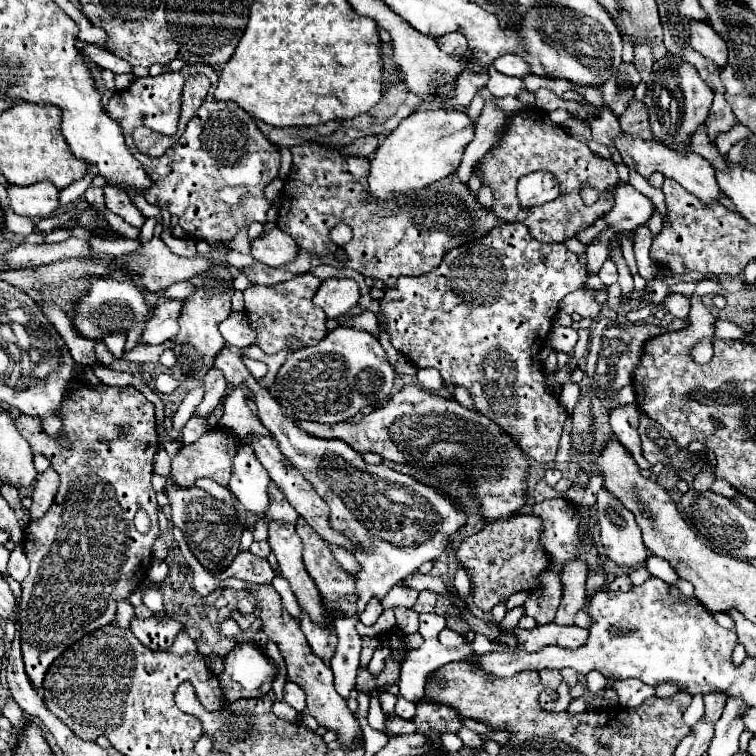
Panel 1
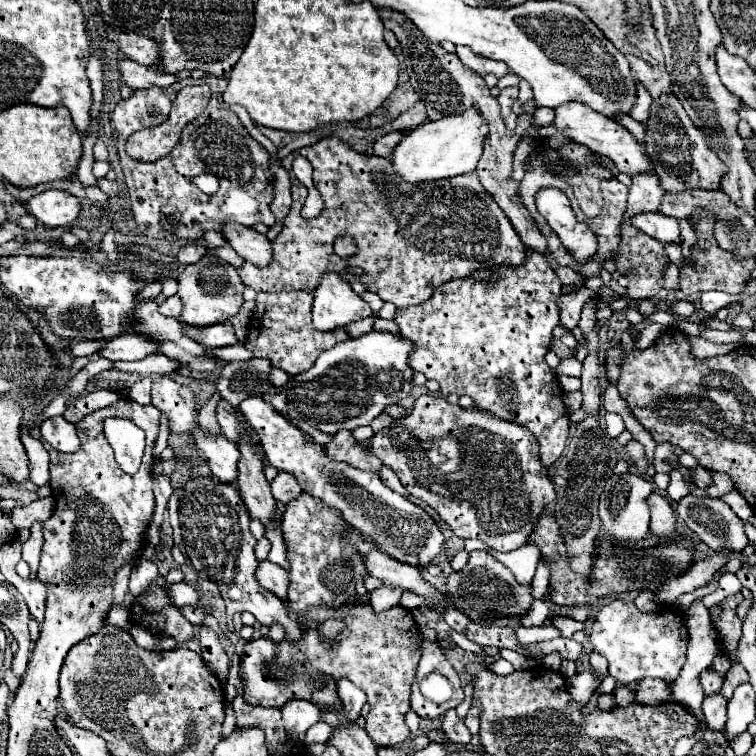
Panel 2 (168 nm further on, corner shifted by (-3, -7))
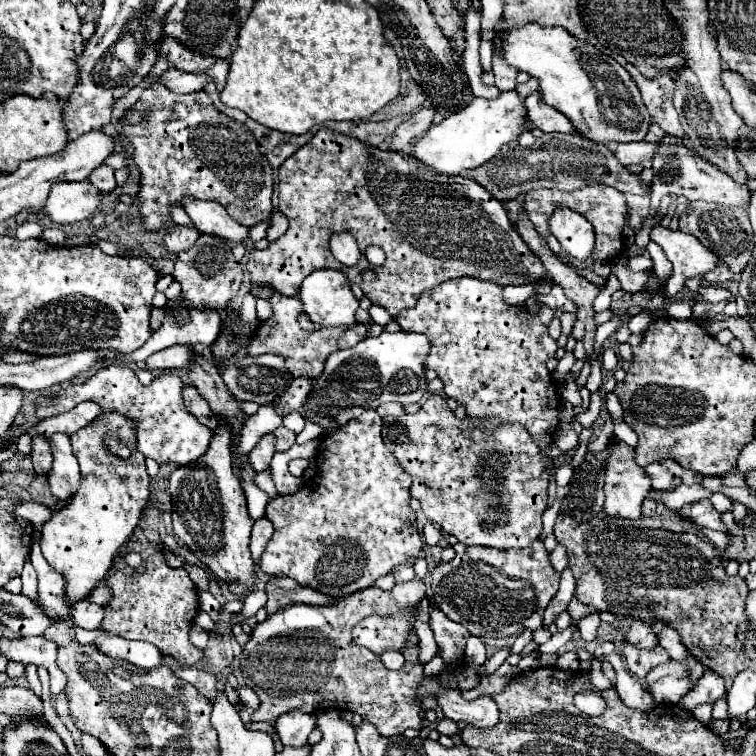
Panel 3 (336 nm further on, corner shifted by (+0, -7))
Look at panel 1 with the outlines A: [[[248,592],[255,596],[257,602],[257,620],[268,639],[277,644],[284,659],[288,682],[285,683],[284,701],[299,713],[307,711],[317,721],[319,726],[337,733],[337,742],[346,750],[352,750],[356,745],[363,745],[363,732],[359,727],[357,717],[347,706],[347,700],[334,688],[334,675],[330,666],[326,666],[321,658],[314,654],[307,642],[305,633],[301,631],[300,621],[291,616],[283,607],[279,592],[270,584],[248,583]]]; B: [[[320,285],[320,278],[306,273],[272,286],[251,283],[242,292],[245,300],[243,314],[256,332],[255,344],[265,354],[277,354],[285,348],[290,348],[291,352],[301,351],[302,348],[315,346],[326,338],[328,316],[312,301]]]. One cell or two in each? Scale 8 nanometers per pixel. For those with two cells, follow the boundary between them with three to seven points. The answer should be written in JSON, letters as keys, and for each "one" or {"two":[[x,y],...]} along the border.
{"A":{"two":[[288,681],[294,682],[301,689],[305,696],[306,710]]},"B":"one"}

